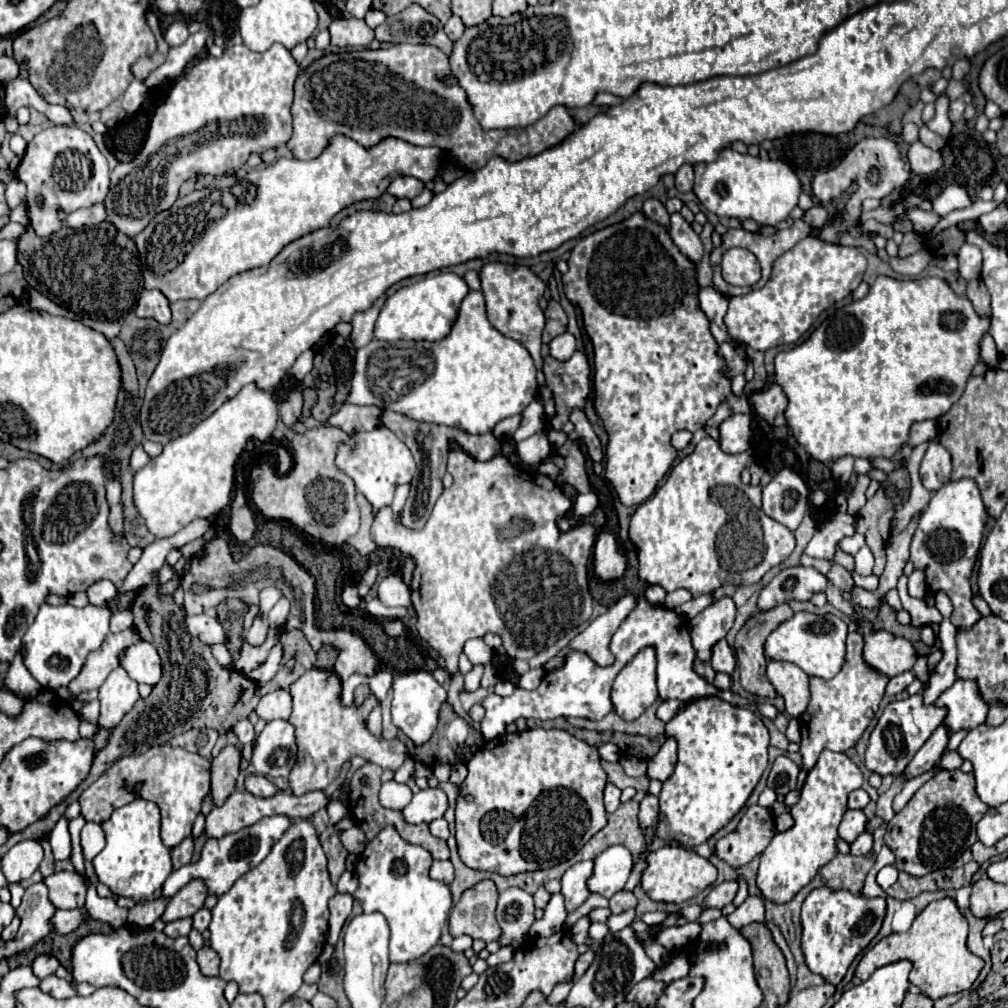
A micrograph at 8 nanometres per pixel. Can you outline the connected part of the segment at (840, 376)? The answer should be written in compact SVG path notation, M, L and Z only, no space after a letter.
M880 275L880 277L876 277L874 285L870 287L870 293L864 299L844 305L832 317L824 319L820 323L820 327L804 343L800 343L798 347L794 347L790 351L780 351L776 355L776 383L782 387L784 395L788 397L786 425L790 427L796 441L810 453L810 457L816 461L822 461L822 463L832 463L846 455L850 455L854 459L856 457L892 457L896 453L896 449L900 449L908 441L912 423L942 417L962 397L970 371L980 361L978 343L980 343L982 335L988 331L988 327L990 327L990 321L978 317L970 299L956 295L942 279L924 277L924 279L902 279L900 281L900 279Z

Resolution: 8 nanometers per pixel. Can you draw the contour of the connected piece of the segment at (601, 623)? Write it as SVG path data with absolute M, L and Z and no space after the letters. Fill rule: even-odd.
M632 595L622 597L616 605L612 605L604 615L600 615L596 621L590 623L588 629L584 629L578 637L574 637L566 649L562 649L558 655L554 655L550 661L544 663L546 671L560 669L566 661L566 657L572 651L586 651L592 659L596 659L600 665L612 665L614 655L610 653L610 639L614 631L620 627L620 623L628 617L628 613L634 609L636 599Z

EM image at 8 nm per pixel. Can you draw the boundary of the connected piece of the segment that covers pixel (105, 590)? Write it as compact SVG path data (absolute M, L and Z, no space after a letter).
M96 581L88 587L88 601L90 605L104 605L116 597L116 585L112 581Z

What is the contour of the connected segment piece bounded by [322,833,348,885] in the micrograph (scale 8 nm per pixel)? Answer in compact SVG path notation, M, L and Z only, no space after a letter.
M336 833L330 835L330 837L322 843L322 847L324 847L324 853L326 853L326 857L328 857L330 879L332 879L332 883L336 885L338 879L340 879L340 875L344 873L344 861L346 861L348 851L344 849L344 845L340 843L340 839L338 839Z

